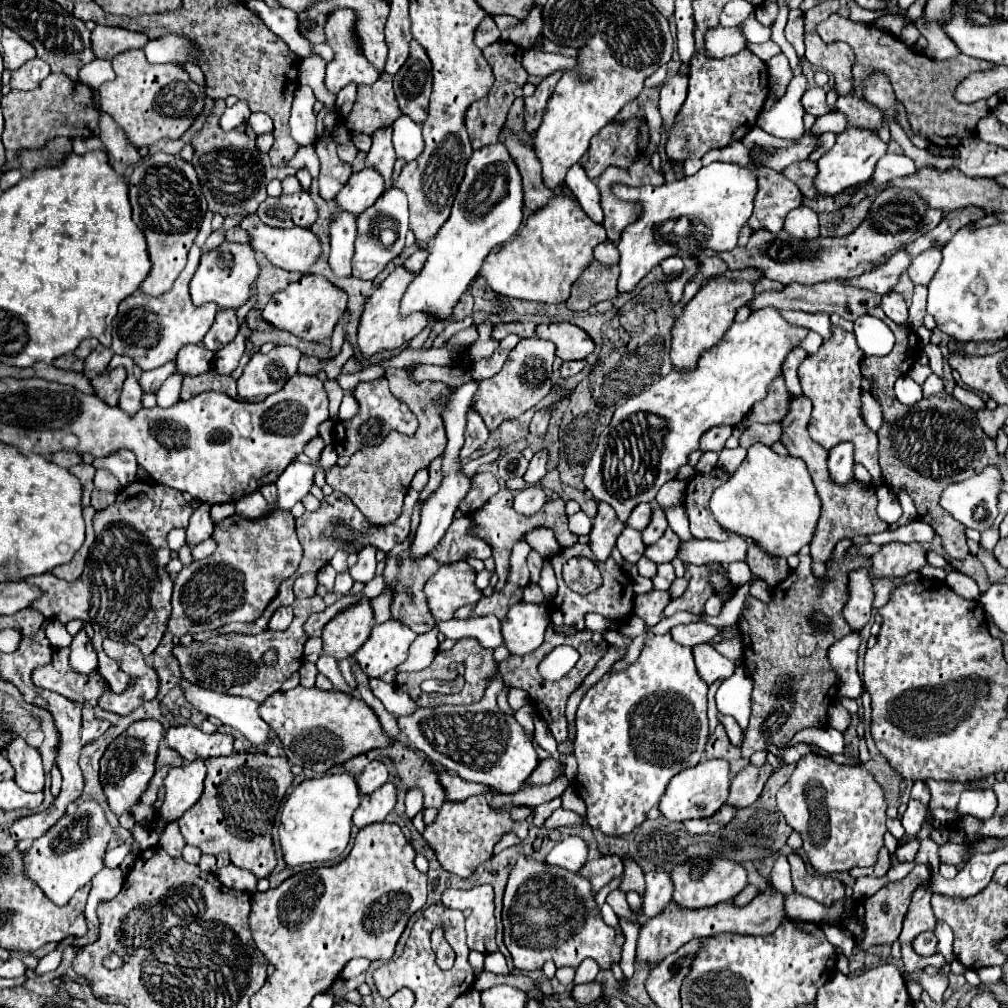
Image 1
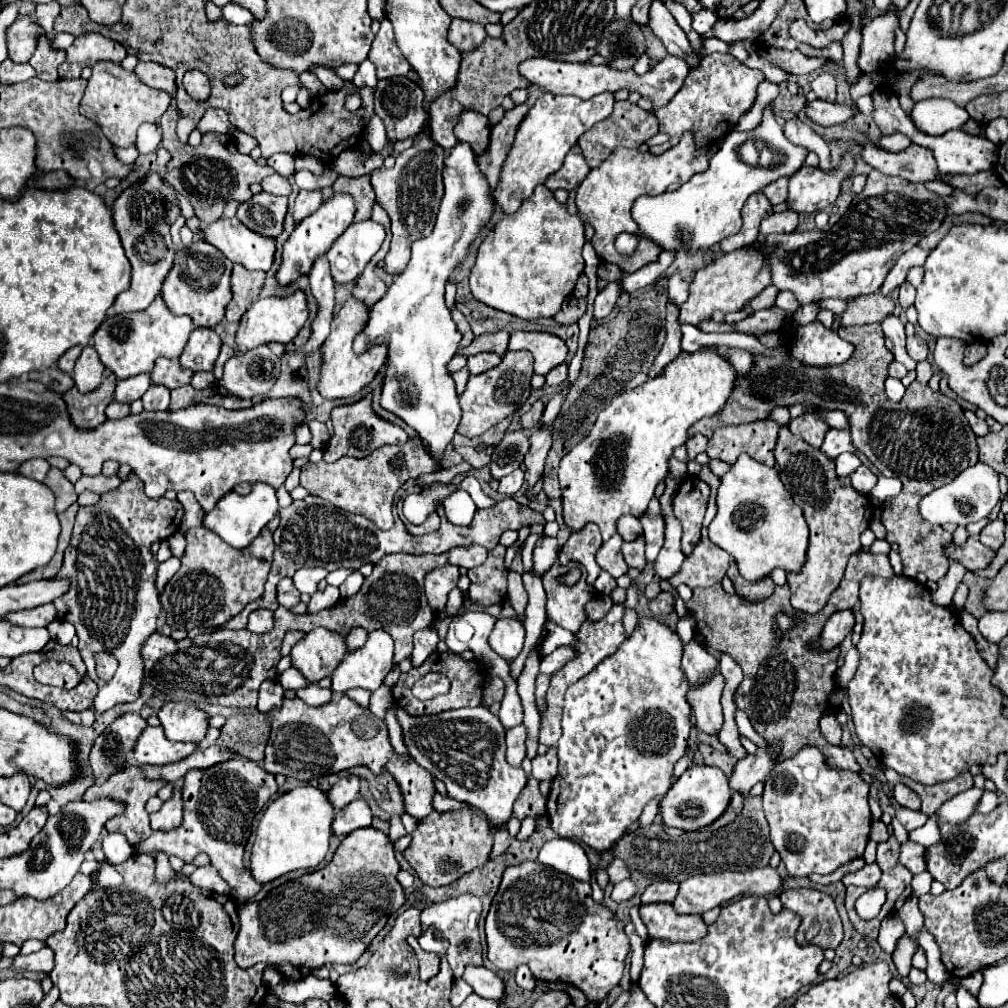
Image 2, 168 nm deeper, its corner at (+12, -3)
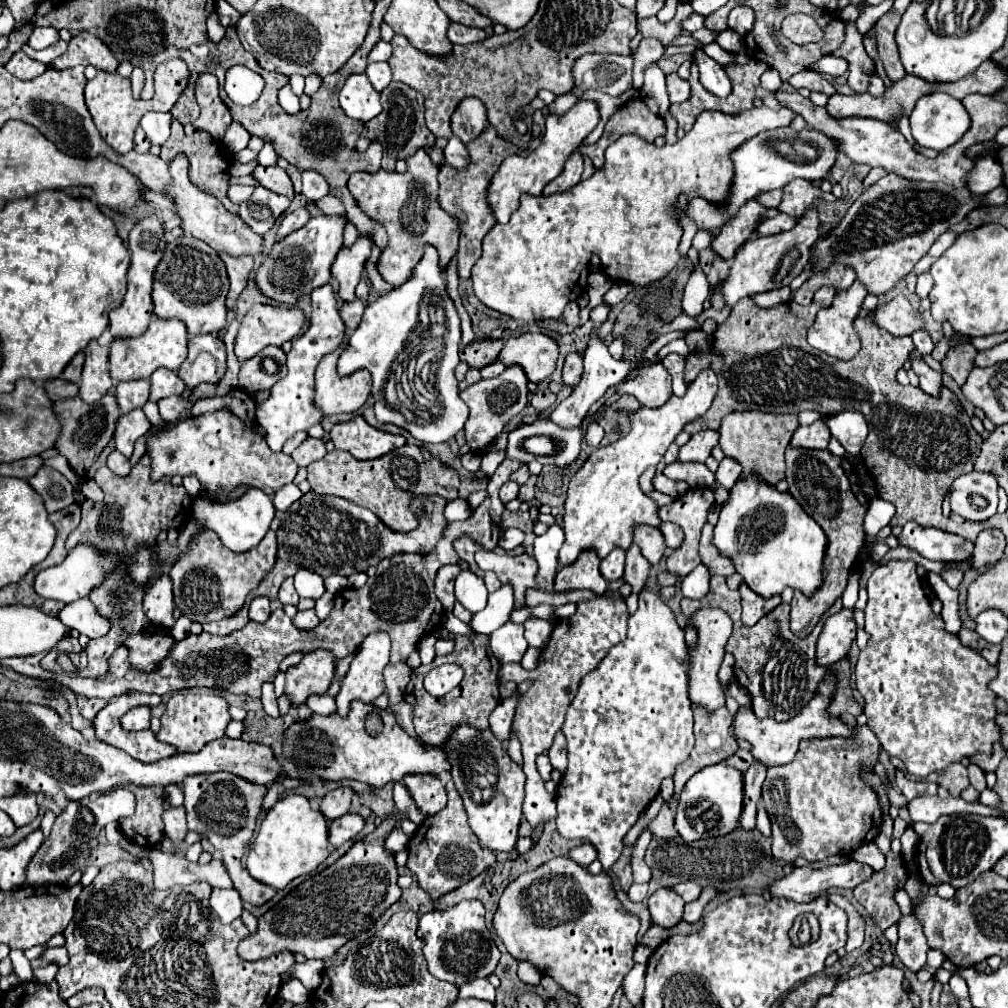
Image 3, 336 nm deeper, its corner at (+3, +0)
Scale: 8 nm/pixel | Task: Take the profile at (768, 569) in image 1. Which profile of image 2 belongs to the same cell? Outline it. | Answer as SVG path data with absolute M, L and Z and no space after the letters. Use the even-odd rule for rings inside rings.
M732 560L732 564L730 564L730 568L728 568L728 578L734 582L736 592L738 592L742 598L746 598L746 600L766 598L766 596L772 594L772 590L774 590L774 582L772 582L770 576L764 576L764 578L760 578L760 580L756 580L756 582L744 580L744 578L740 576L738 566L736 566L734 560Z

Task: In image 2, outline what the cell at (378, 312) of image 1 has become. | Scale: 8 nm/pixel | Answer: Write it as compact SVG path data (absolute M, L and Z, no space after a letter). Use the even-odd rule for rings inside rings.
M350 298L338 314L334 314L334 320L332 320L332 332L328 336L328 340L324 342L322 346L322 358L324 358L324 364L322 364L322 378L320 378L320 394L324 398L348 398L352 394L356 394L362 386L370 384L374 380L374 376L378 374L378 370L386 364L386 358L388 358L388 344L378 344L378 346L368 346L362 354L356 354L352 344L354 344L354 338L364 332L364 324L368 324L368 318L370 318L370 306L364 304L362 300L356 300L356 298Z

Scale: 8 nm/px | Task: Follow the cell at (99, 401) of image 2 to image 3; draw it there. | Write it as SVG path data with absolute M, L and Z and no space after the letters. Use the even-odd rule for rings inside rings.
M107 393L101 401L97 403L85 403L81 401L81 397L73 397L73 399L65 399L65 401L57 401L53 405L55 415L59 415L59 423L61 423L61 433L57 437L55 449L59 455L63 455L69 463L69 467L81 477L87 479L89 467L97 461L97 457L101 455L101 451L107 447L107 443L111 441L115 427L117 427L117 419L121 417L121 411L117 407L117 401L113 397L113 393Z

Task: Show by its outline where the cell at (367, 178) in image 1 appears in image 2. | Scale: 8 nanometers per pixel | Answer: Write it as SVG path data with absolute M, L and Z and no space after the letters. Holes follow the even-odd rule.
M336 192L330 200L326 200L314 214L310 214L308 218L304 218L294 232L290 234L290 238L284 244L282 250L282 268L278 272L278 282L284 286L290 280L296 280L300 274L308 274L312 268L312 262L320 256L326 254L332 246L332 242L350 226L350 222L354 220L356 214L356 202L350 194L340 194Z

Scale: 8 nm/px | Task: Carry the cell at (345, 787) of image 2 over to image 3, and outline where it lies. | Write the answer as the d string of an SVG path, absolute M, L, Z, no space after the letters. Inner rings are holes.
M335 789L331 791L329 795L323 797L321 801L321 813L327 821L333 821L333 819L339 819L343 817L345 813L349 813L349 805L351 805L351 797L353 797L353 791L349 789Z

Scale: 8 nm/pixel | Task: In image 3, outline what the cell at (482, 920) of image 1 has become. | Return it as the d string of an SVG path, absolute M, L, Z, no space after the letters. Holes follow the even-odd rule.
M465 901L445 911L431 911L421 915L417 937L425 941L423 953L431 975L457 987L477 977L489 977L499 963L499 949L485 925L485 907L477 901Z

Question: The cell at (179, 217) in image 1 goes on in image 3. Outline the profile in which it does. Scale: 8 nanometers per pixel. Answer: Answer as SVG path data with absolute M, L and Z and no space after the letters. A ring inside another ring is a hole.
M147 217L145 221L137 223L137 227L129 235L129 251L131 251L131 265L127 271L127 293L121 307L109 313L109 331L113 339L131 339L139 337L147 331L151 321L151 285L153 285L153 267L157 267L157 259L161 259L161 251L165 249L163 241L163 225L157 217Z

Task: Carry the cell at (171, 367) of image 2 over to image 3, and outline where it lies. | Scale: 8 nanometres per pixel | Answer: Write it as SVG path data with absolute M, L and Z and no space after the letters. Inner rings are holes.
M155 371L151 375L151 389L149 389L149 401L157 403L159 399L181 395L185 391L185 385L181 379L177 379L175 371Z

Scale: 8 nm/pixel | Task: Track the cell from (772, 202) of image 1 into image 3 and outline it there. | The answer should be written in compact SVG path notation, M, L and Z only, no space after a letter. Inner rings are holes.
M755 199L747 201L731 219L729 223L723 225L721 233L713 239L711 249L721 257L721 259L731 259L735 255L735 251L753 235L755 231L755 223L763 219L765 215L765 207L761 207L761 203L757 203Z

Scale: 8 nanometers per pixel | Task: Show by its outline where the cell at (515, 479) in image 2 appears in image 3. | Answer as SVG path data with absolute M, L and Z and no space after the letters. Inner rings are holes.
M507 481L507 483L501 487L501 491L499 491L499 497L501 497L503 505L505 505L505 503L513 501L513 499L517 497L517 493L519 493L519 485L517 485L515 481Z

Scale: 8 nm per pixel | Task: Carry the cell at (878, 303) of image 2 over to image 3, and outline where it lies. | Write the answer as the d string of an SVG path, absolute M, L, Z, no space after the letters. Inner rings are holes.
M899 295L889 303L881 303L873 311L873 317L895 337L911 337L915 331L925 329L925 319L911 307L905 295Z

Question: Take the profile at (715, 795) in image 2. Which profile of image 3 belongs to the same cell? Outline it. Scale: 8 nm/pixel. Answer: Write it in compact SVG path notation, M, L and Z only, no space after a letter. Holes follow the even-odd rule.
M717 763L695 773L683 787L675 815L675 829L685 843L721 837L739 827L743 811L743 773L727 763Z

